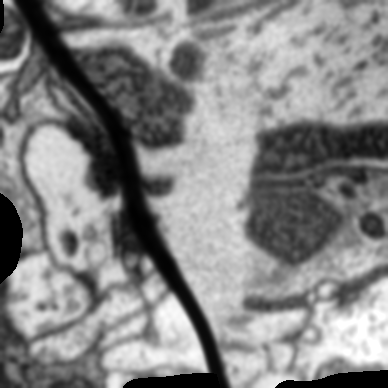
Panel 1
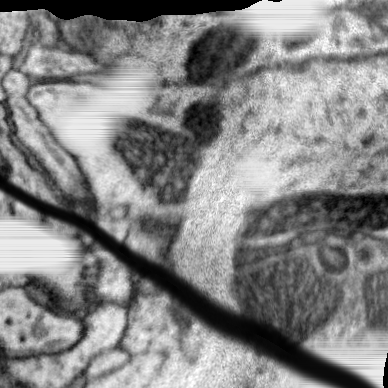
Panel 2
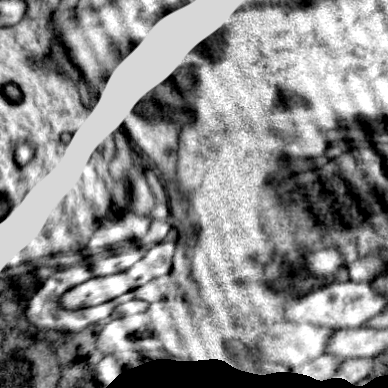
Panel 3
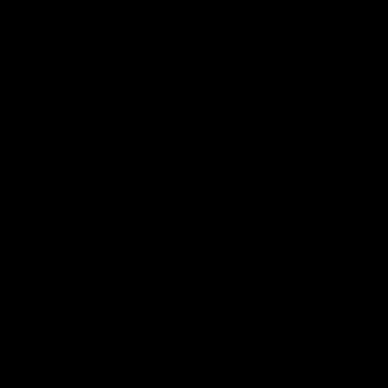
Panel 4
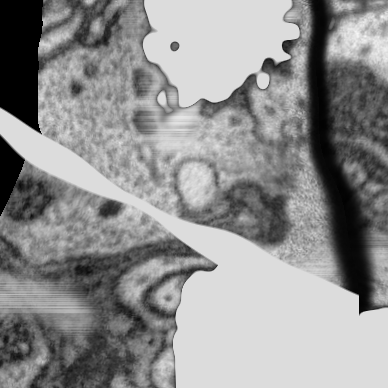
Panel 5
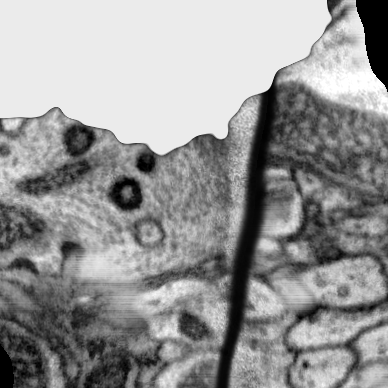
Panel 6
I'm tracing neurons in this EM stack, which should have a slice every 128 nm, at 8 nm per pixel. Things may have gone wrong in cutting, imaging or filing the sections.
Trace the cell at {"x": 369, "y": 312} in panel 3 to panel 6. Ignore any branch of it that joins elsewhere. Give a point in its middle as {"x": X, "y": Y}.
{"x": 382, "y": 344}

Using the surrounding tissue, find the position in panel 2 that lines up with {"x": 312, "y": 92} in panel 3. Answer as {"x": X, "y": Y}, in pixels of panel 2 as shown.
{"x": 296, "y": 174}

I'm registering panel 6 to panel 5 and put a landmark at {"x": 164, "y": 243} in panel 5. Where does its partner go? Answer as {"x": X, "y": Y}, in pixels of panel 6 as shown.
{"x": 134, "y": 281}

